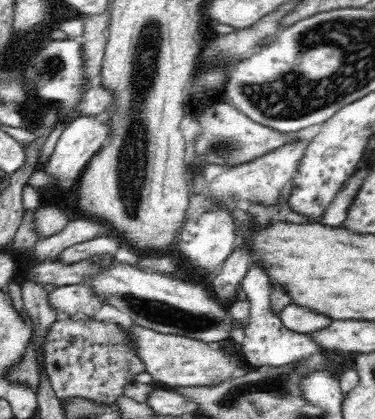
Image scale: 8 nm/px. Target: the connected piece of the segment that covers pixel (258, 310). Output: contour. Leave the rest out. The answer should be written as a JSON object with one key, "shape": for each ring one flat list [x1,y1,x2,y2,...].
{"shape":[[247,268,240,288,246,292,250,300,250,321,244,328,244,339,240,346,244,358,253,368,259,366,283,366,293,360,307,358,315,354,317,348,310,333,295,332,283,324,280,313,271,304,271,287,268,286,268,275,264,268]]}

